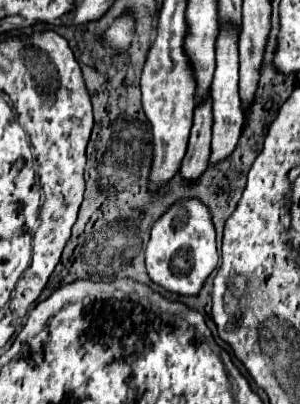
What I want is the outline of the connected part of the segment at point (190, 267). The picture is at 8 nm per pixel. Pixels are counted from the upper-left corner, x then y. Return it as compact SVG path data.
M192 197L170 205L168 211L152 225L150 241L146 245L146 269L150 279L168 291L196 295L216 265L216 231L210 207Z

